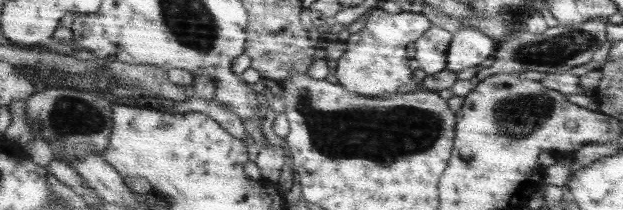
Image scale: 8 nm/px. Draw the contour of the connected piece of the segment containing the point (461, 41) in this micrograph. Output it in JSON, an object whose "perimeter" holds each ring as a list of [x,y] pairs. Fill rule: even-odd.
{"perimeter":[[[462,26],[451,35],[446,53],[446,71],[457,72],[461,69],[477,67],[491,57],[496,49],[495,42],[480,30]]]}

